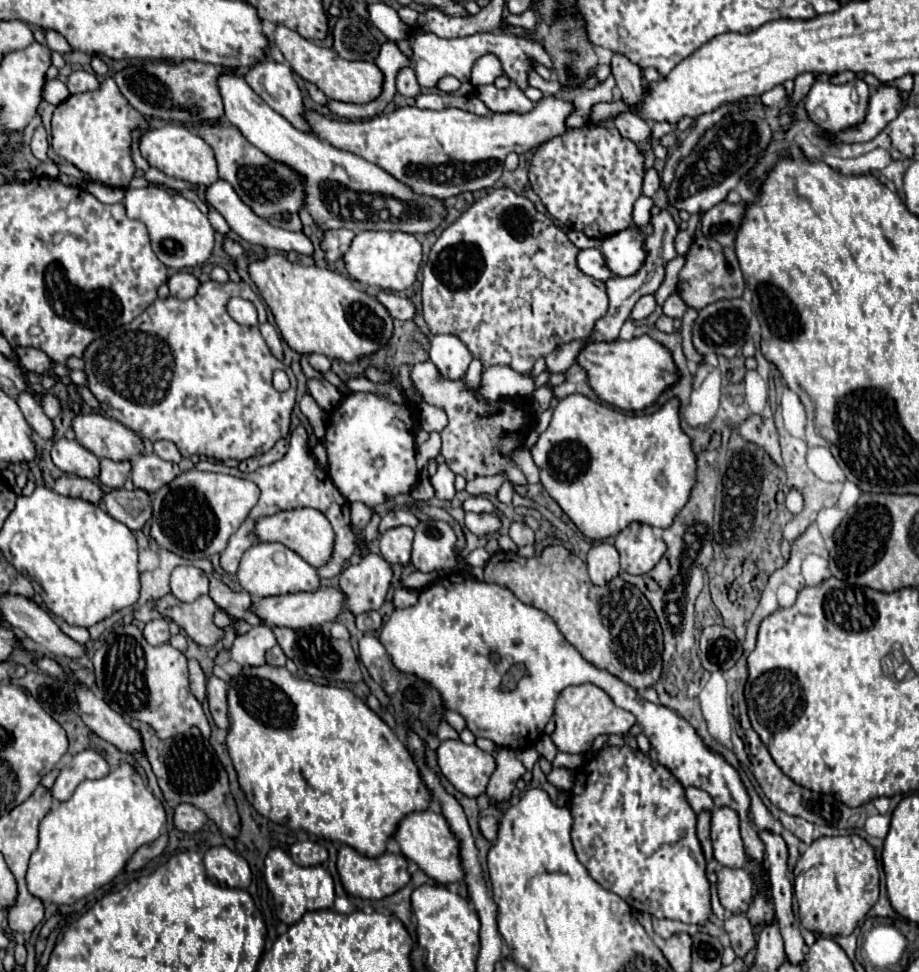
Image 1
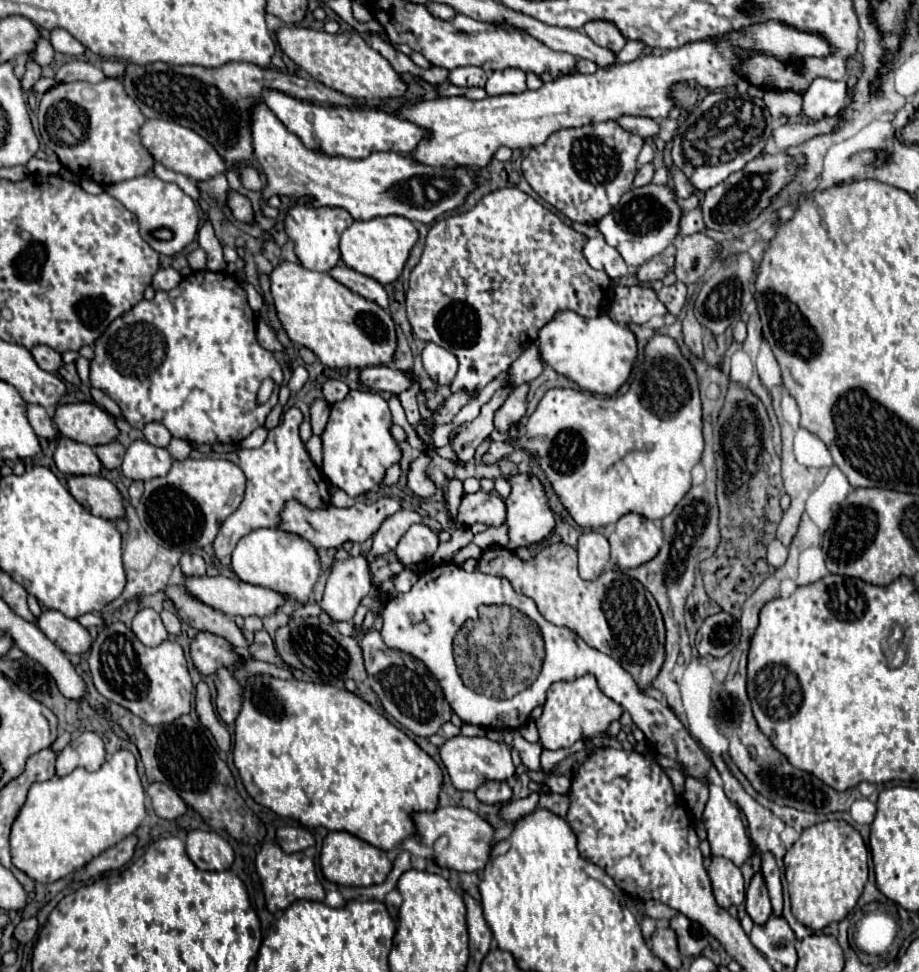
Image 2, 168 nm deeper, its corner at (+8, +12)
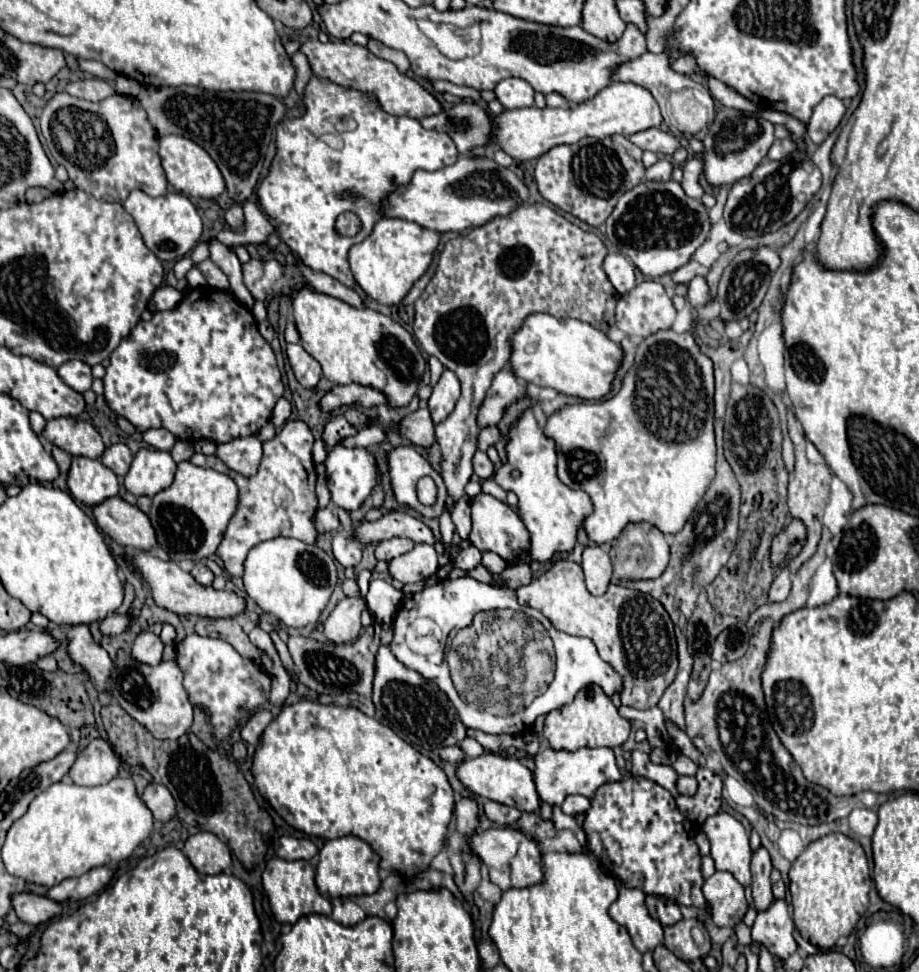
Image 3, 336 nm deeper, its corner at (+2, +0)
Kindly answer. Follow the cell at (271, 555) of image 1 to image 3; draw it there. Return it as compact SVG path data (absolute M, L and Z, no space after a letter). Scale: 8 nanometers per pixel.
M274 538L258 544L256 548L250 550L246 564L244 564L244 590L246 594L266 612L276 616L284 626L292 628L302 628L308 624L316 624L322 610L326 608L334 588L338 584L338 572L336 572L336 562L330 554L326 554L322 548L316 544L304 544L294 538Z

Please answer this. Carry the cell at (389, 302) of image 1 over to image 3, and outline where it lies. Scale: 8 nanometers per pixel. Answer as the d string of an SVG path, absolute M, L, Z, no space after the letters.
M250 258L246 264L242 264L242 274L244 274L244 284L246 288L252 292L252 296L258 300L266 300L266 298L282 298L282 296L296 296L296 292L302 288L302 286L310 286L314 292L320 292L320 294L328 294L328 296L334 296L354 308L360 308L362 306L362 298L352 290L352 288L346 288L344 284L340 284L338 280L334 280L332 276L326 276L324 272L314 272L312 268L306 268L304 262L296 262L296 264L282 264L278 260L254 260Z

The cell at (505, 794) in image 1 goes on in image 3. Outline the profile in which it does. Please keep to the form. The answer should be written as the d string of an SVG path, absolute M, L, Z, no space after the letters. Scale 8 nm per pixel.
M492 800L484 802L484 814L488 816L488 820L492 820L500 826L510 826L520 818L518 808L510 808L510 806L504 806L500 802L492 802Z

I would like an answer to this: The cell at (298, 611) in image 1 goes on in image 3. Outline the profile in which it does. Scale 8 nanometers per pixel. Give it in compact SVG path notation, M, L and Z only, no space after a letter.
M140 552L132 558L126 558L126 562L134 568L134 572L138 572L146 580L152 592L152 598L160 608L166 608L180 616L198 614L198 616L208 616L208 618L234 618L234 616L244 614L244 600L240 596L228 590L214 590L212 586L198 584L188 572L182 572L178 564L174 562L164 562L160 558L150 556L148 552Z

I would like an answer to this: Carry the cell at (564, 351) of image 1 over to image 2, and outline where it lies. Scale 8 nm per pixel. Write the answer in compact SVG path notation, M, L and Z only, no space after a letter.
M538 344L528 346L520 358L510 366L510 384L522 384L522 382L530 382L534 380L542 370L544 370L544 362L538 350Z

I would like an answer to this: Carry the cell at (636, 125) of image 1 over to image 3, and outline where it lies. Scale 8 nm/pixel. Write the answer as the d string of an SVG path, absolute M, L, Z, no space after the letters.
M648 128L648 130L636 132L630 136L630 142L642 150L660 152L666 156L672 156L680 148L680 142L676 140L676 136L670 132L662 132L660 128Z

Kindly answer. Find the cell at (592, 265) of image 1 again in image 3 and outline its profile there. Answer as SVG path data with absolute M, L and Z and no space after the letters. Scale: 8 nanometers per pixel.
M608 254L604 260L604 270L606 270L606 274L618 294L626 294L628 290L632 290L636 286L634 264L626 256Z

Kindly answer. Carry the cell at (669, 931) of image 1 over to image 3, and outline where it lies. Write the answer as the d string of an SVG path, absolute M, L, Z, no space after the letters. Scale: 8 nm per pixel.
M646 896L646 908L654 920L658 920L662 926L676 924L682 914L680 906L674 904L674 900L666 900L664 896Z

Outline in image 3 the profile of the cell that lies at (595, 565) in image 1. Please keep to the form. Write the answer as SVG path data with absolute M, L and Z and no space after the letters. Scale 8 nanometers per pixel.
M586 546L582 556L582 568L590 594L602 596L612 578L610 556L600 546Z

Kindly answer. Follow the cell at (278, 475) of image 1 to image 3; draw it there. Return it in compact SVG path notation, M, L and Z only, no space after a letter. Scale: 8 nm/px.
M302 420L286 422L272 440L262 442L262 448L264 448L262 464L258 468L258 474L252 478L244 478L238 472L230 470L218 456L194 454L190 458L190 462L194 466L212 468L216 472L222 472L222 474L230 476L238 486L236 512L230 518L224 538L216 550L216 554L224 562L224 568L232 576L244 574L244 560L246 560L250 548L258 546L264 540L284 536L284 538L302 540L306 544L316 542L316 528L312 524L312 518L318 510L318 502L316 502L316 494L314 494L316 466L312 462L312 444L314 444L312 432Z

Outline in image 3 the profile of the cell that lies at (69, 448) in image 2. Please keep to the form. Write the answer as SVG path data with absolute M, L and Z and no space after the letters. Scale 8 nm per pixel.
M72 458L72 468L68 472L68 488L78 502L94 508L104 500L116 496L120 484L118 476L100 460Z

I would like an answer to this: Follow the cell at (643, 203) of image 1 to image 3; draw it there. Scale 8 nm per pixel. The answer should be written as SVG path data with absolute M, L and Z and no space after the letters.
M658 160L654 166L650 166L646 170L646 180L658 180L658 182L666 182L672 178L672 162L670 160Z

